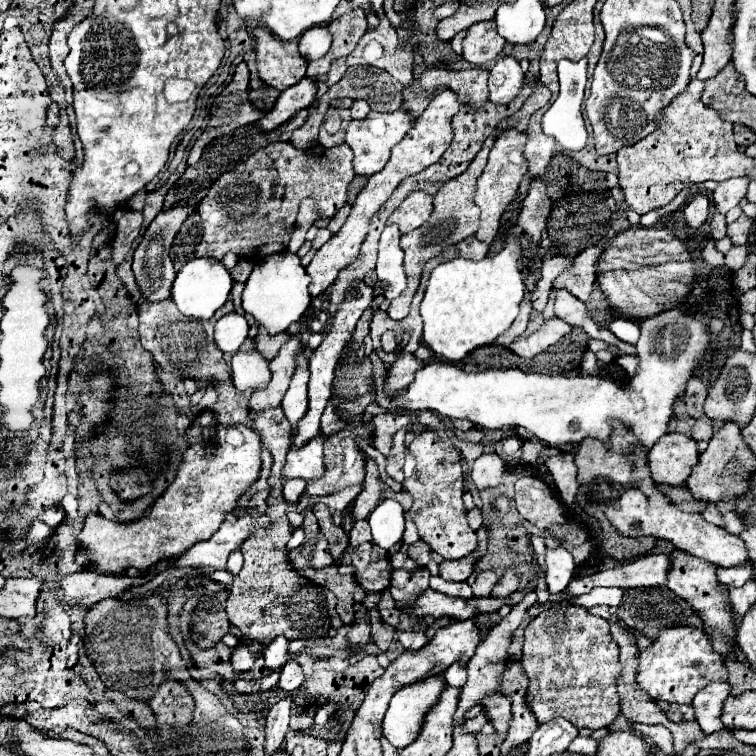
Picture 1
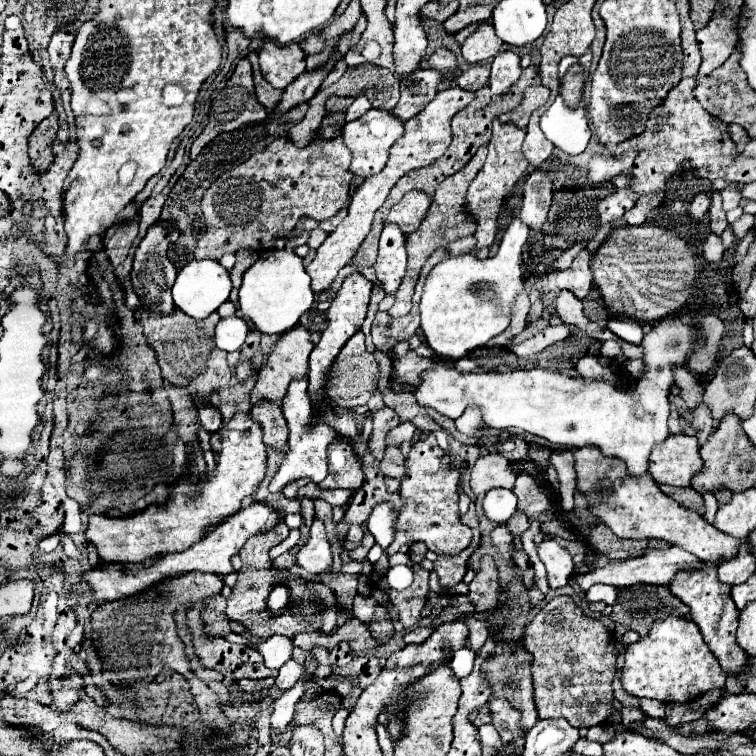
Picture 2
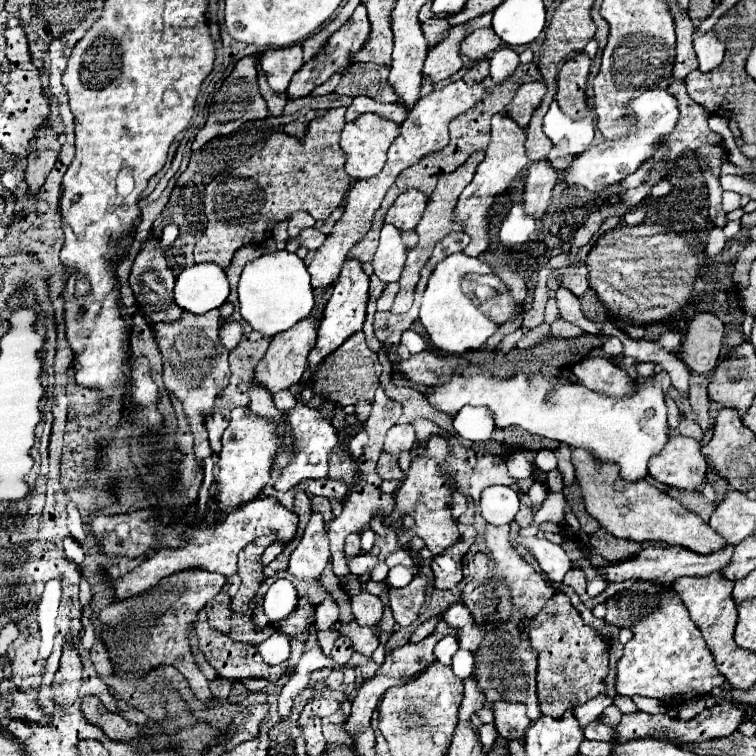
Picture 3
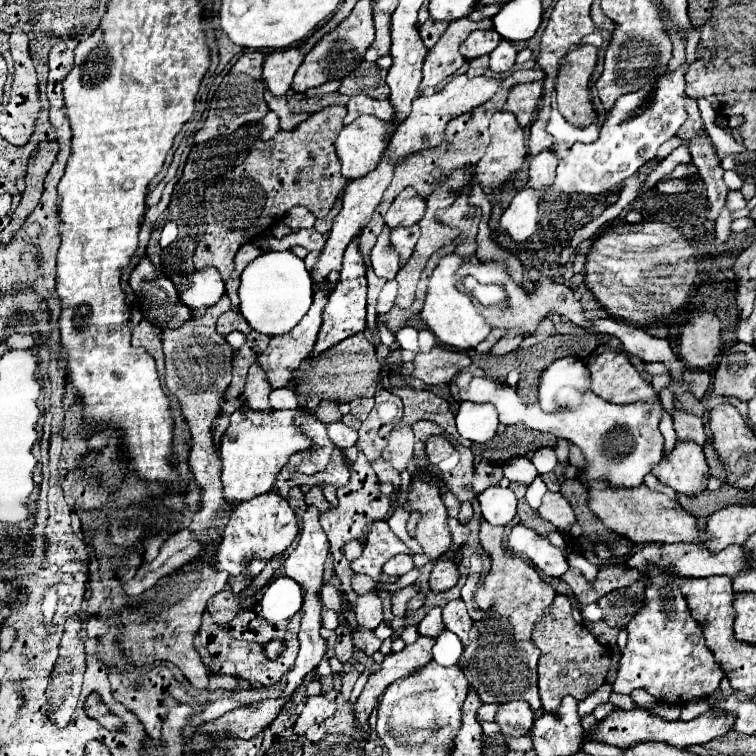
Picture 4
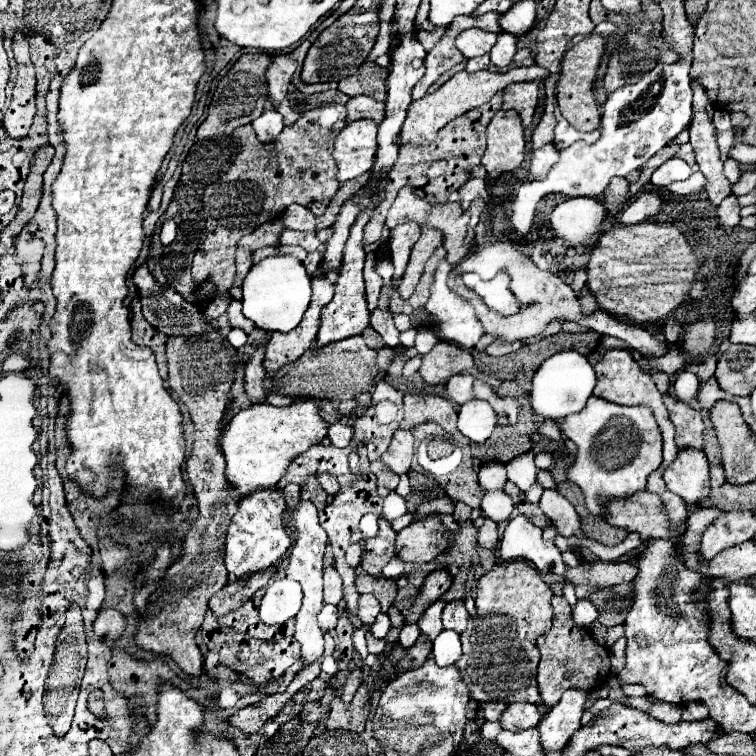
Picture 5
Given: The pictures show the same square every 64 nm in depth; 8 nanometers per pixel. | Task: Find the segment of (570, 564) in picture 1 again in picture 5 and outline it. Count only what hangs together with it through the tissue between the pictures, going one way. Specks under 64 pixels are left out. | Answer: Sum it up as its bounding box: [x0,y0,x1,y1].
[498,514,566,572]

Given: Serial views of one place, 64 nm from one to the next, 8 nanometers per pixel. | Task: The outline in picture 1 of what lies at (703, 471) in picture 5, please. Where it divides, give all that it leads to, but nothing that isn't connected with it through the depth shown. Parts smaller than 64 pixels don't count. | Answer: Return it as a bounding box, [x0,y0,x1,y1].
[648,434,698,486]

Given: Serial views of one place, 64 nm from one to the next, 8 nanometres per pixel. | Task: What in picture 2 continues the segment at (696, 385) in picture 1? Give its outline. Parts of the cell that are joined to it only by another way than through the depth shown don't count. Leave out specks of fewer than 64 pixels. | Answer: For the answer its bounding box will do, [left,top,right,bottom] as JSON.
[674,366,702,408]

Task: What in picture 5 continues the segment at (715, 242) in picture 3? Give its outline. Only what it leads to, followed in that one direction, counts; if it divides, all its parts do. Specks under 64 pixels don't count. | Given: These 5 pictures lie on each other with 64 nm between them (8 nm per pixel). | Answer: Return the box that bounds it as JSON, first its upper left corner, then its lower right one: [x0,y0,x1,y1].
[718,194,740,228]

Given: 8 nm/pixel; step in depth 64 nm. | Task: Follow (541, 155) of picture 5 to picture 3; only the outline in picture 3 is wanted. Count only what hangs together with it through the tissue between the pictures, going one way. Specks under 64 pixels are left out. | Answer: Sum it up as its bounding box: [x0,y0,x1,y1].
[524,158,558,218]

